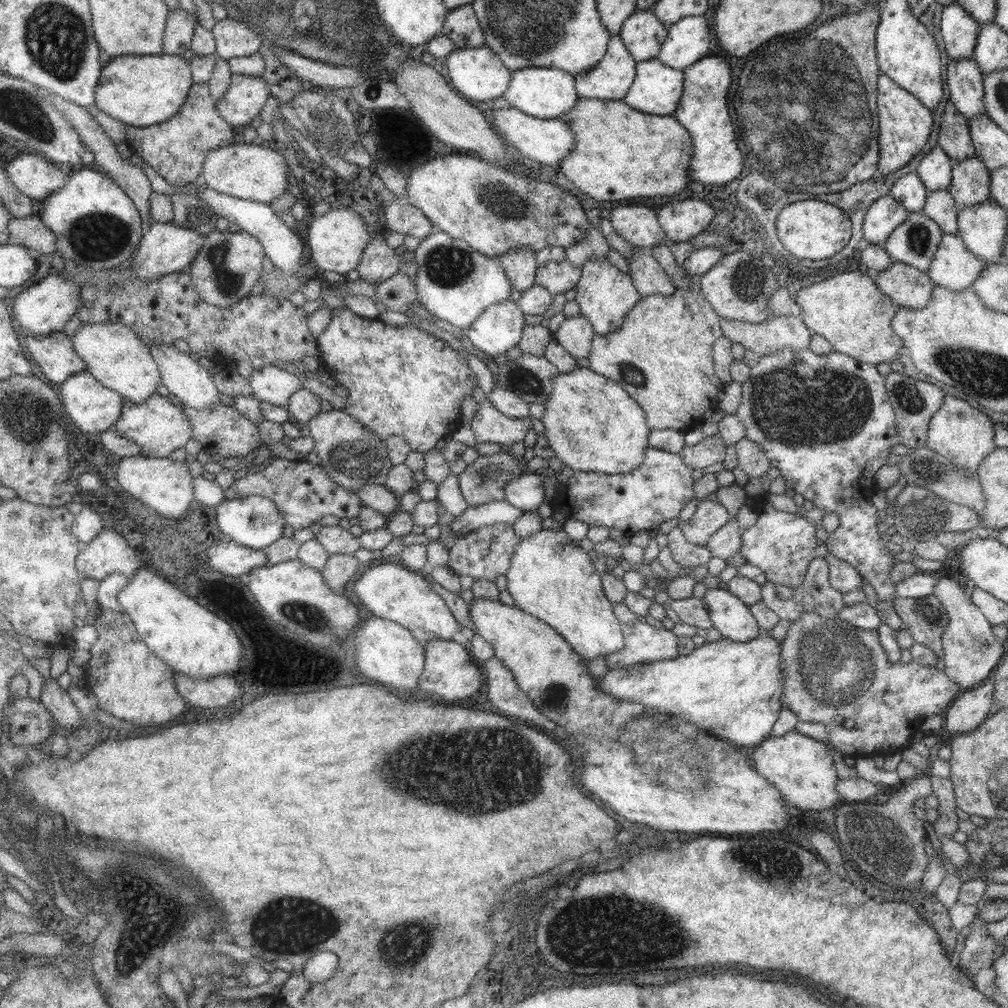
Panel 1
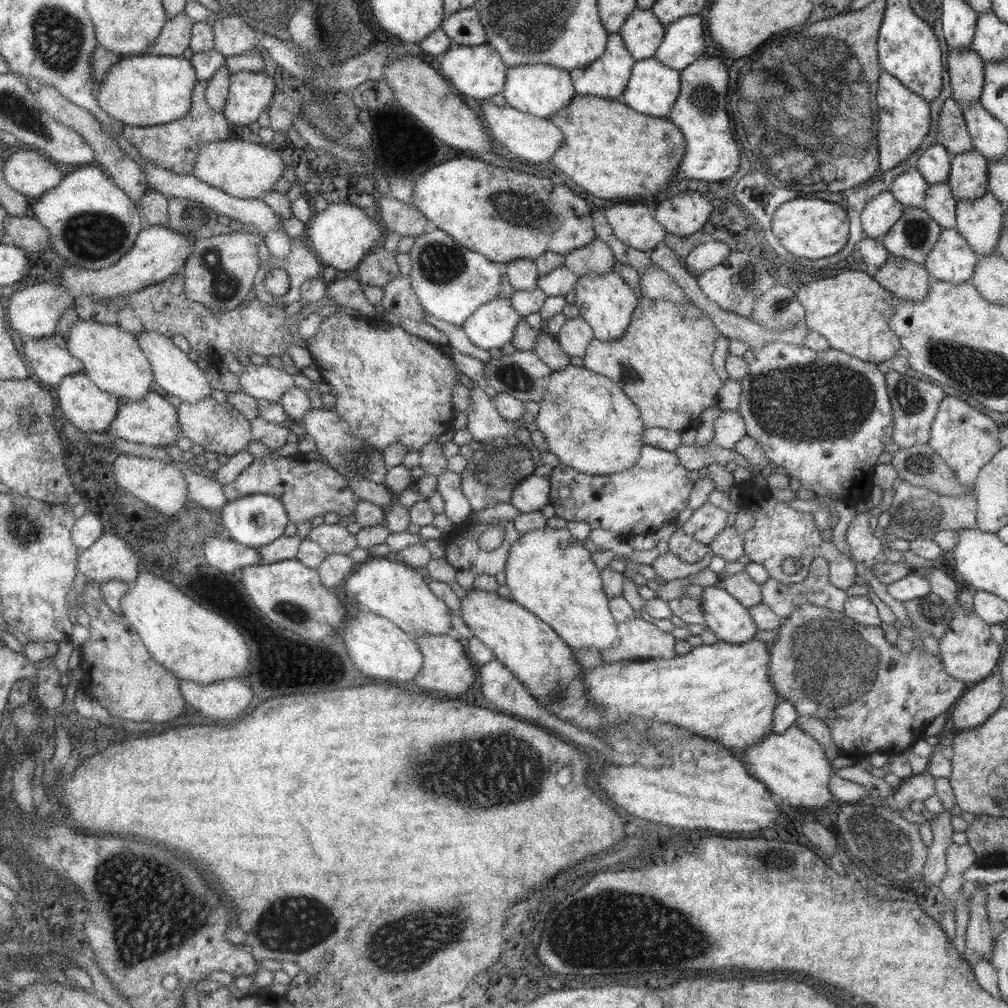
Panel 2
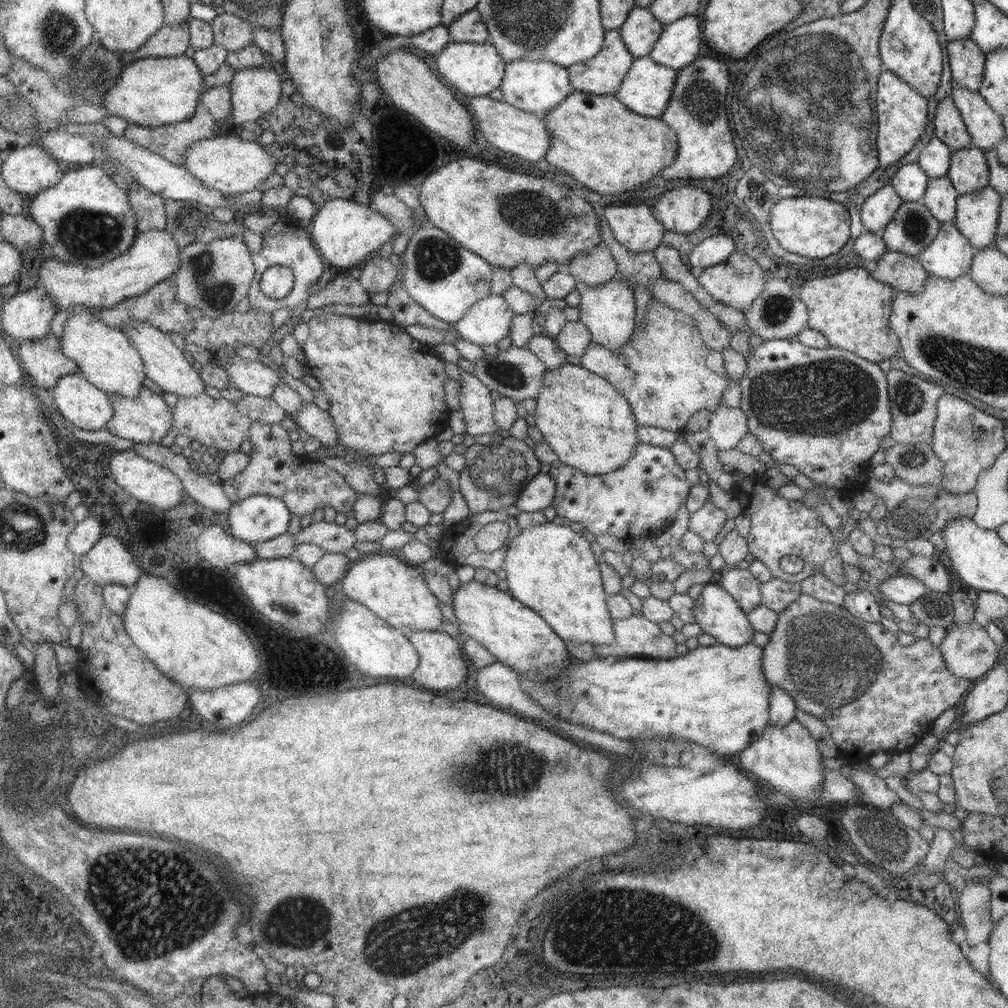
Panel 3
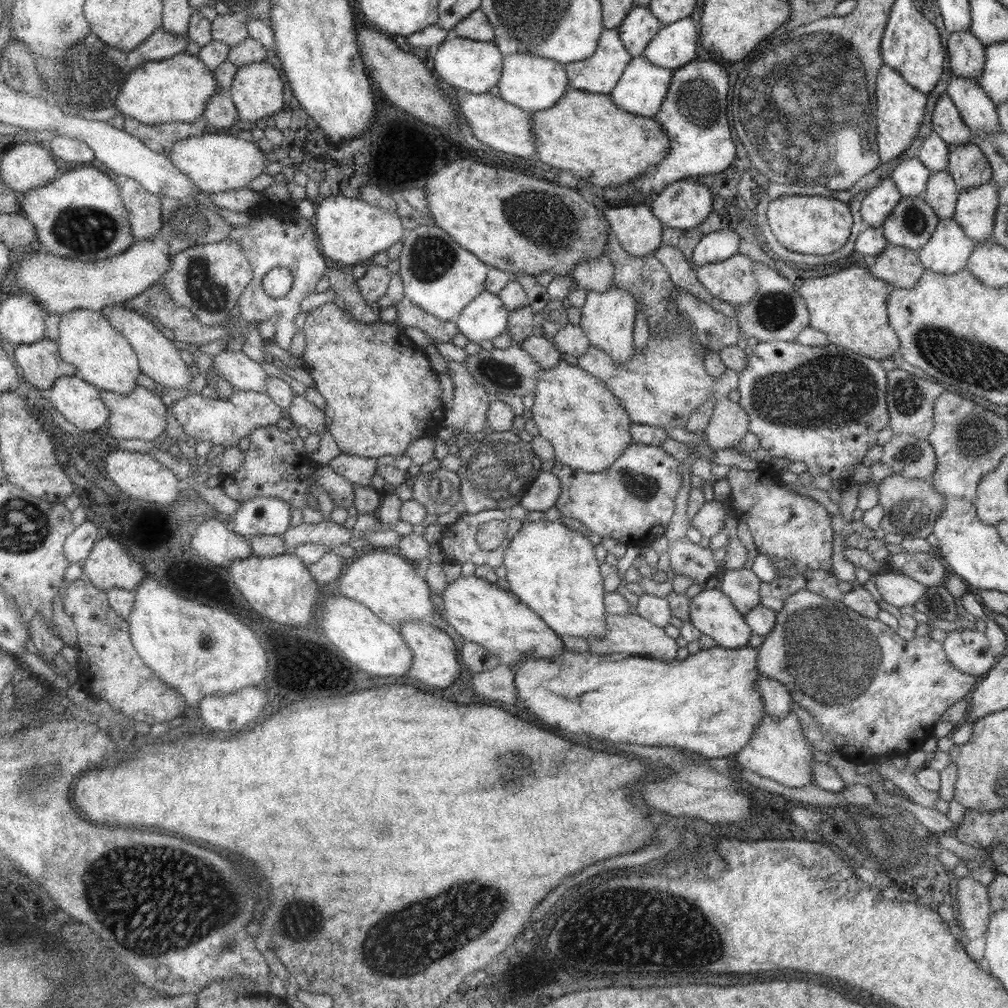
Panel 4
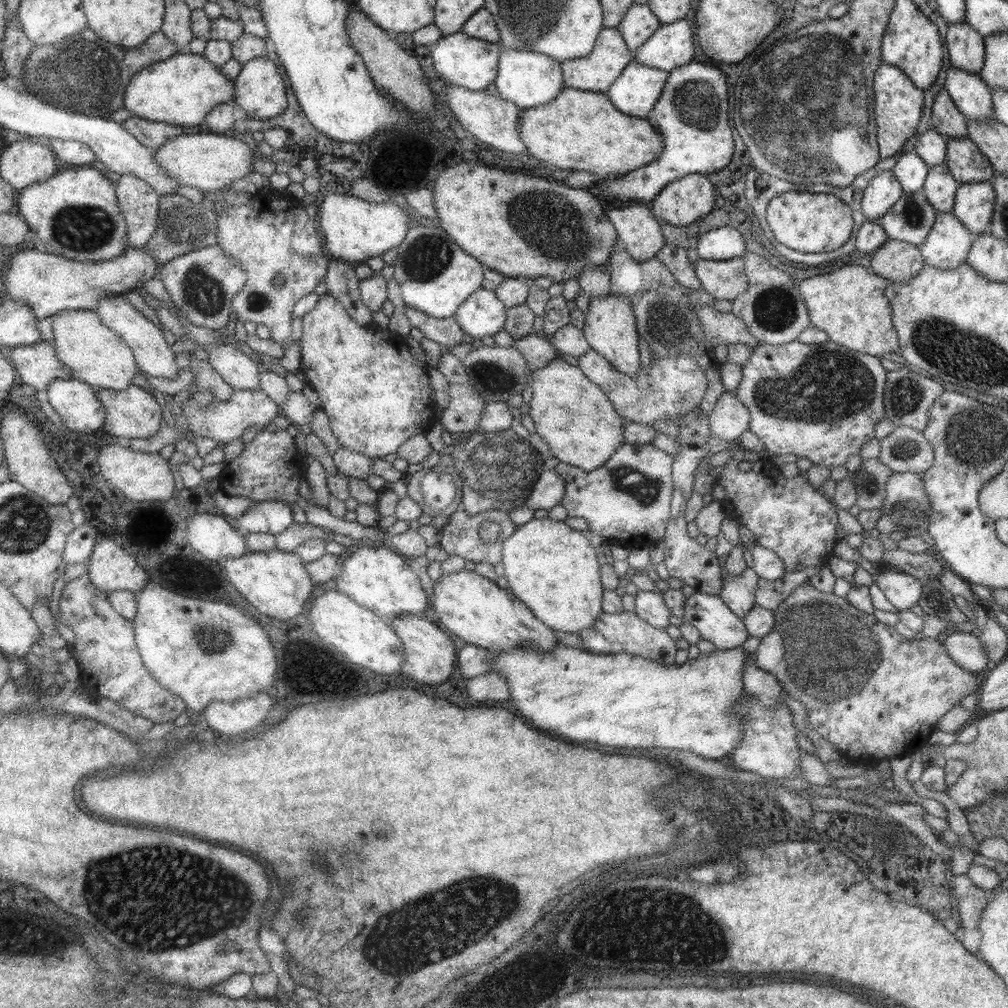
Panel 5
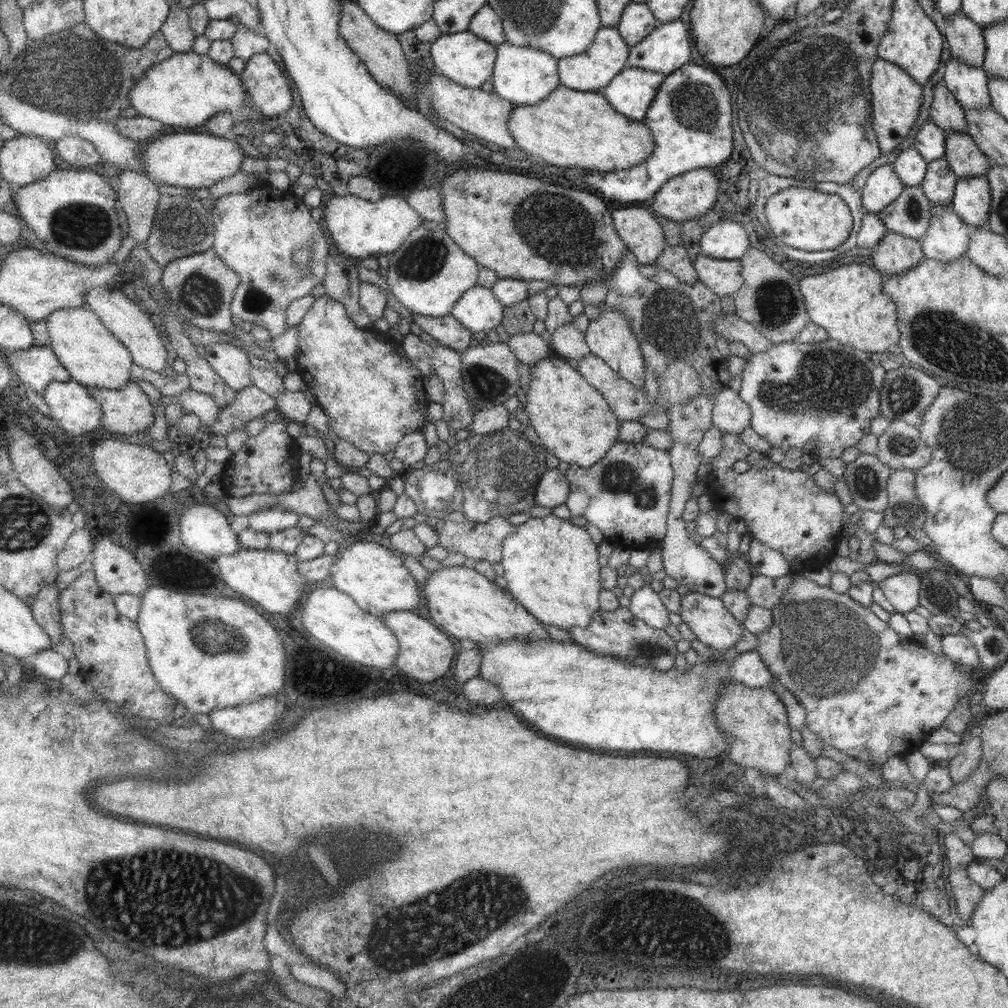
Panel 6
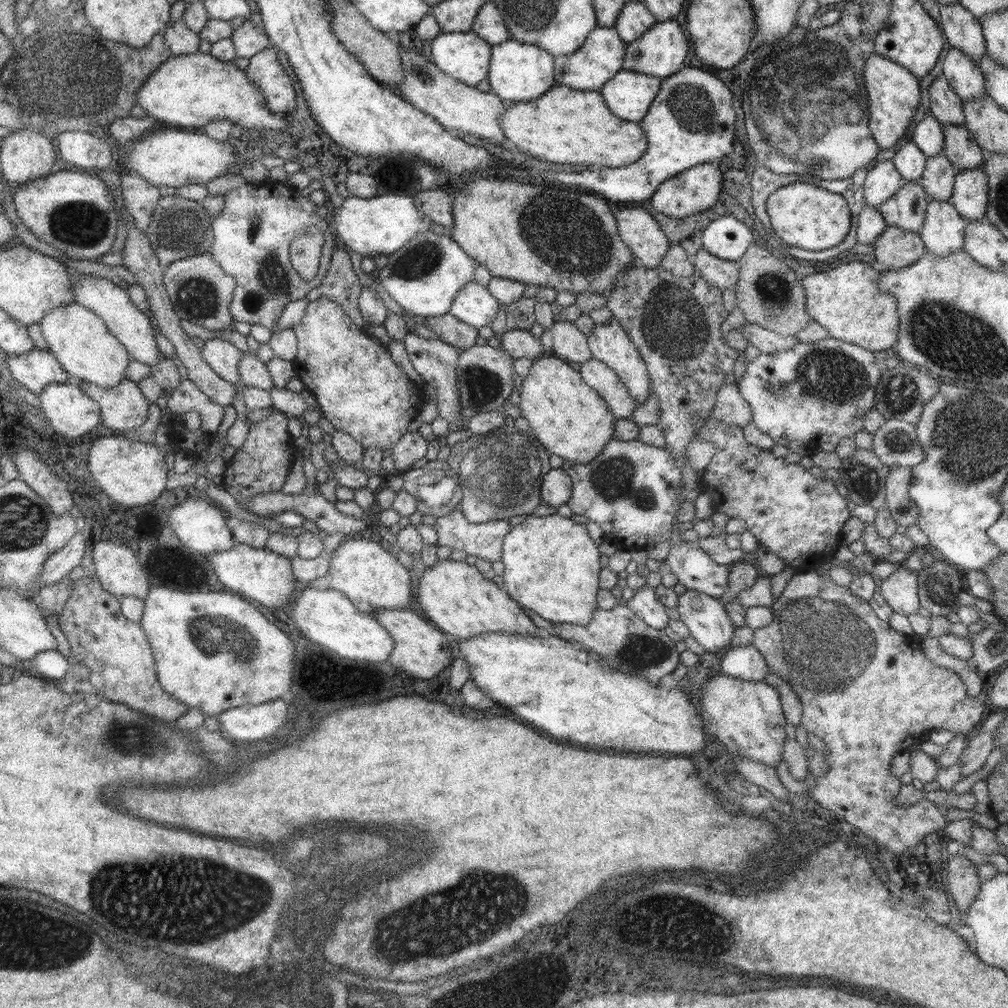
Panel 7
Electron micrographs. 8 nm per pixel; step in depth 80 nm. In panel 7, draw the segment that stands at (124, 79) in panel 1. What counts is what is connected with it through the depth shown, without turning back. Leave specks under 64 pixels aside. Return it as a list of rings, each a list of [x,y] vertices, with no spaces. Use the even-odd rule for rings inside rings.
[[[189,53],[170,55],[155,70],[152,70],[142,85],[136,90],[136,104],[143,108],[146,116],[167,123],[169,126],[193,129],[203,126],[213,119],[229,119],[244,129],[285,130],[287,126],[284,113],[273,113],[267,110],[260,90],[246,77],[243,63],[237,61],[221,61],[209,53]]]

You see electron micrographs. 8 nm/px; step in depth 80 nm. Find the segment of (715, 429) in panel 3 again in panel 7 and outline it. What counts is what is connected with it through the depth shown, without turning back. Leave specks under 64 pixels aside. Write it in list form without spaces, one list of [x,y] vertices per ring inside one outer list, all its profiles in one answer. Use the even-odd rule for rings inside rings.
[[[725,385],[716,392],[716,401],[709,418],[718,420],[725,426],[739,428],[752,420],[749,405],[741,398],[737,385]]]

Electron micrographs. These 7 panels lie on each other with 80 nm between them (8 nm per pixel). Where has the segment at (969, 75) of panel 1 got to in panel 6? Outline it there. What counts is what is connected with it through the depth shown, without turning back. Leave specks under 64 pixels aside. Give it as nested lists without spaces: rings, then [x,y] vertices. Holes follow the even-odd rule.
[[[963,12],[945,17],[943,36],[950,52],[950,58],[969,66],[980,67],[984,61],[984,36],[982,30]]]

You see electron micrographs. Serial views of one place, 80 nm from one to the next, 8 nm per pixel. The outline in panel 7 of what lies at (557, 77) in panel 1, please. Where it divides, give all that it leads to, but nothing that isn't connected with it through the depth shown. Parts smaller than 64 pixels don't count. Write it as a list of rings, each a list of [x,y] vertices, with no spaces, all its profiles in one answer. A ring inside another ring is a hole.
[[[509,39],[491,47],[488,83],[490,90],[506,103],[531,101],[547,92],[554,82],[554,56],[532,44]]]

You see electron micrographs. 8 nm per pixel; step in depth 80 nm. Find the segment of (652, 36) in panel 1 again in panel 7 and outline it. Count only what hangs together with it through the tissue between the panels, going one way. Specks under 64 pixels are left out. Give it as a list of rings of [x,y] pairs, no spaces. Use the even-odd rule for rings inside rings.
[[[628,1],[617,15],[614,29],[626,44],[637,40],[656,23],[653,15],[642,2]]]

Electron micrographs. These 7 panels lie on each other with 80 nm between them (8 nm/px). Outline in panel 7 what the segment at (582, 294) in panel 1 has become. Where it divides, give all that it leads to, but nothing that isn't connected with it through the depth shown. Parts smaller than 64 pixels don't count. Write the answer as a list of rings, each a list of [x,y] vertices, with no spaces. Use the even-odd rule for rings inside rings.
[[[611,317],[605,323],[595,325],[586,336],[586,341],[591,357],[603,362],[618,376],[622,384],[627,387],[630,397],[633,397],[634,401],[637,401],[638,404],[644,402],[650,387],[648,372],[629,335],[619,326],[618,320]]]

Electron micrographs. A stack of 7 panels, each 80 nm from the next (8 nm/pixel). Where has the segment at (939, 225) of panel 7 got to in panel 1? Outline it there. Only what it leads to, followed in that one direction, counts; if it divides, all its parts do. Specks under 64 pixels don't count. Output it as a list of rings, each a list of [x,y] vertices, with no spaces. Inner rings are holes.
[[[943,233],[926,273],[934,286],[959,292],[970,289],[984,266],[985,262],[965,249],[959,236]]]

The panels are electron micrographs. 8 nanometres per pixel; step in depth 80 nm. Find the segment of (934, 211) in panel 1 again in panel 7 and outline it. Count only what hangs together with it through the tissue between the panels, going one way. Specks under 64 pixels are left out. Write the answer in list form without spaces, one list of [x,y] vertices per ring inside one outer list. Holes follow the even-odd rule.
[[[940,152],[926,159],[924,171],[916,183],[921,185],[929,199],[945,202],[952,195],[956,173],[948,158]]]

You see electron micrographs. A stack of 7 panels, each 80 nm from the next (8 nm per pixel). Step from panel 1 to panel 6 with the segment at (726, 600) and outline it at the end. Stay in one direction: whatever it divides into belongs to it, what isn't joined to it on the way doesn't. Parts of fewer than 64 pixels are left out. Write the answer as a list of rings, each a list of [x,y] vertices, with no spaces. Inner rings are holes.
[[[688,591],[680,600],[680,618],[695,634],[696,640],[724,654],[732,651],[741,638],[742,624],[729,614],[720,597]]]

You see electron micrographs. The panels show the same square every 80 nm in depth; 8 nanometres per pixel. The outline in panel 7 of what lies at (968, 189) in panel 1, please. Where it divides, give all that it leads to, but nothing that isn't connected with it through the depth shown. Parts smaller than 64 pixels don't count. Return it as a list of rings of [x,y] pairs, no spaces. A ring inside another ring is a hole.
[[[945,124],[943,127],[944,147],[942,153],[959,170],[971,170],[982,166],[990,154],[973,140],[963,124]]]

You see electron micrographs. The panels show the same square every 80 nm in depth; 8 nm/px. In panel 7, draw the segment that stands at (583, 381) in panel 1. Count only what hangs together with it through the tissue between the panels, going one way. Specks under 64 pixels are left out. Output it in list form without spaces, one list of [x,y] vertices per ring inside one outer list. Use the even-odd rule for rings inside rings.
[[[550,353],[532,362],[522,380],[518,407],[537,440],[563,461],[589,464],[613,438],[616,418],[605,401],[582,381],[580,374],[567,362]]]

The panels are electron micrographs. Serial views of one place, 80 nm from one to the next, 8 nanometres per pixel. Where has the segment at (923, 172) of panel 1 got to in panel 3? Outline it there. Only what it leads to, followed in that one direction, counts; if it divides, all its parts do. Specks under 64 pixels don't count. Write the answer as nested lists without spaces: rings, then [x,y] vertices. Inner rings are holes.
[[[933,135],[919,153],[916,163],[929,178],[946,176],[951,153],[947,145]]]

